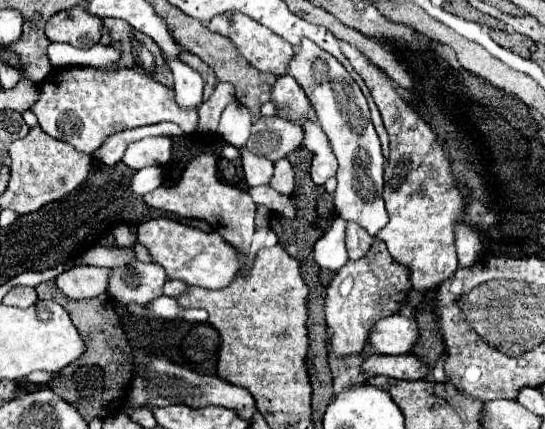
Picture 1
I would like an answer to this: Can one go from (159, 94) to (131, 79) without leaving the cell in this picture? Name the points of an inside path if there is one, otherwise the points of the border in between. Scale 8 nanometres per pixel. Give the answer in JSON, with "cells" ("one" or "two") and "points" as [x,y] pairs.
{"cells":"one","points":[[144,92]]}

